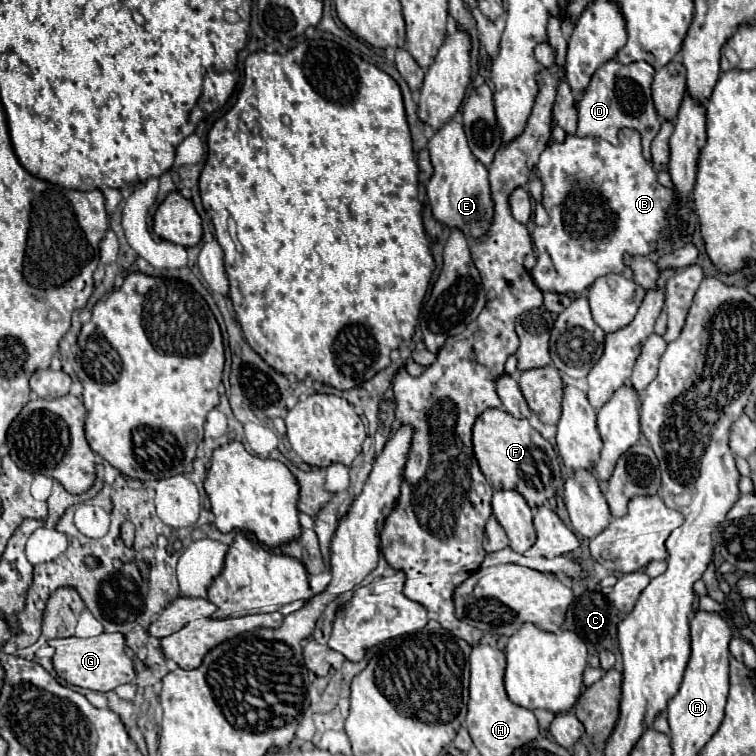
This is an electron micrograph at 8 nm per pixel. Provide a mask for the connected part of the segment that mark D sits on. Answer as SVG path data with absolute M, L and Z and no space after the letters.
M618 61L604 63L592 77L582 99L578 101L578 131L576 131L576 135L578 137L602 137L602 139L614 143L616 133L622 127L636 129L642 135L644 157L648 159L648 163L652 163L650 141L660 131L658 113L656 113L652 97L650 97L652 77L654 77L654 69L646 61L636 61L630 65L622 65Z

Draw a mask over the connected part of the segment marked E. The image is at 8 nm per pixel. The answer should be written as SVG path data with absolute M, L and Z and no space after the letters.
M454 119L442 125L428 141L428 151L434 165L434 175L430 177L426 191L434 217L442 225L462 229L468 239L486 235L494 215L488 169L472 155L462 125L456 123Z

